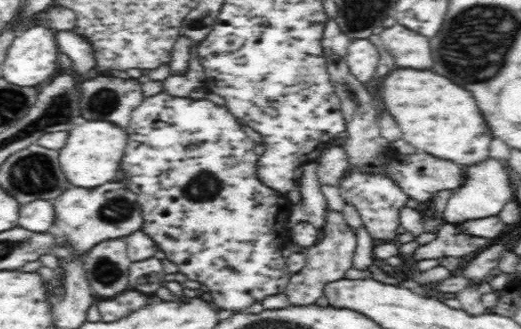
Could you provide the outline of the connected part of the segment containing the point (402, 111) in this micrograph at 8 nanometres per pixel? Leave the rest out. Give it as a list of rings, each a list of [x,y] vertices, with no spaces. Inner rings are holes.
[[[413,68],[393,70],[379,85],[386,112],[395,118],[403,132],[403,140],[411,146],[460,165],[477,164],[489,158],[491,132],[487,132],[487,124],[479,114],[471,92],[431,70]]]

